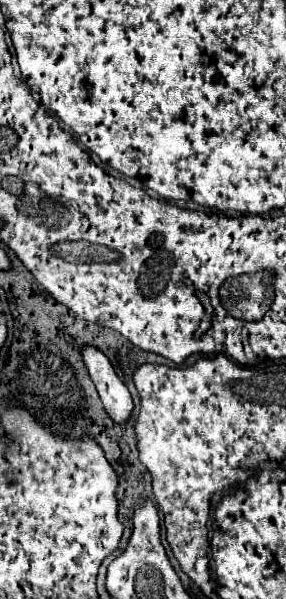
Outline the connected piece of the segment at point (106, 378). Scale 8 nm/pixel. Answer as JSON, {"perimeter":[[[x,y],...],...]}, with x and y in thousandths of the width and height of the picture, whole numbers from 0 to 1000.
{"perimeter":[[[332,579],[290,583],[290,603],[346,653],[367,686],[409,706],[444,703],[465,686],[465,669],[458,669],[458,659],[451,659],[451,649],[437,646],[437,639],[402,626],[388,603]]]}

